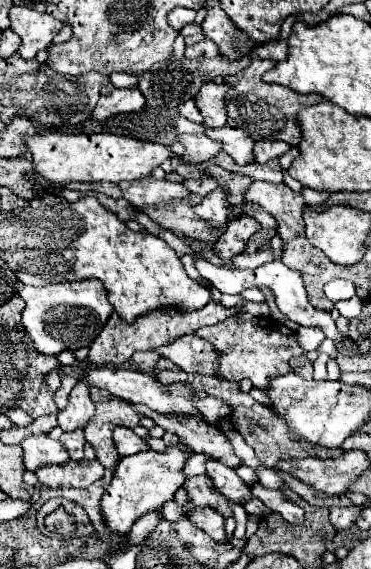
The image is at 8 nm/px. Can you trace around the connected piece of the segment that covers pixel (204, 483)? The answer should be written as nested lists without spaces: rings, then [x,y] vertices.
[[[205,475],[193,477],[193,479],[185,481],[183,487],[189,491],[191,503],[197,503],[199,507],[213,507],[213,509],[217,509],[225,517],[233,515],[233,511],[229,509],[227,501],[219,493],[213,491],[213,483],[211,483],[209,477],[205,477]]]

